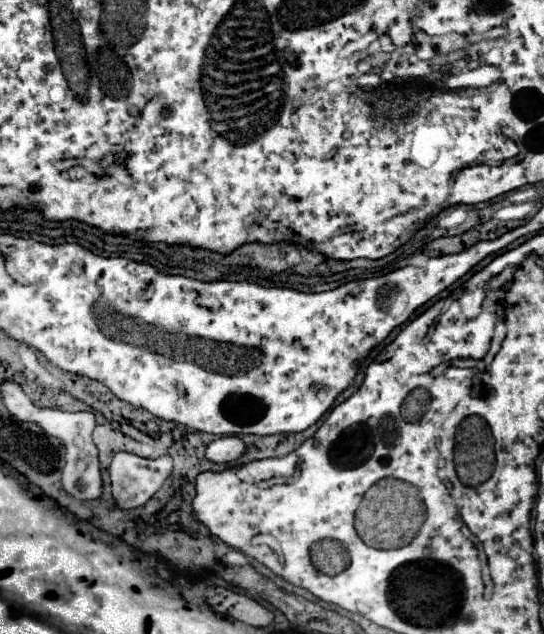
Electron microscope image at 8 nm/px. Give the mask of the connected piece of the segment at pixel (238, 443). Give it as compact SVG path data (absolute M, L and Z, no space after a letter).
M236 435L220 437L220 439L212 441L206 449L206 459L212 463L234 463L242 455L246 455L246 445Z

